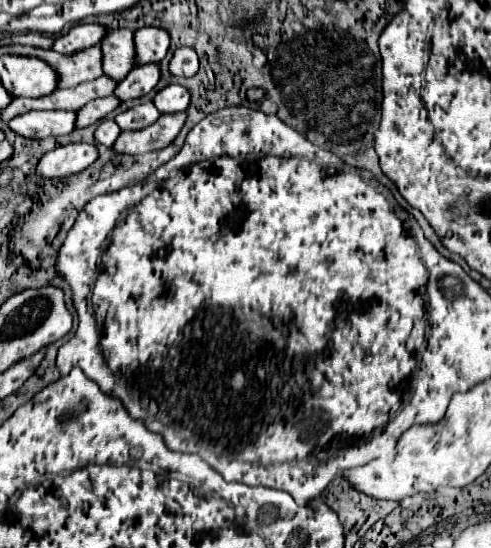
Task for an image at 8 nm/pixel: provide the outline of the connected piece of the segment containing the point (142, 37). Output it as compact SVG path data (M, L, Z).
M147 26L135 32L135 50L137 50L137 64L161 62L169 50L171 36L163 28Z

